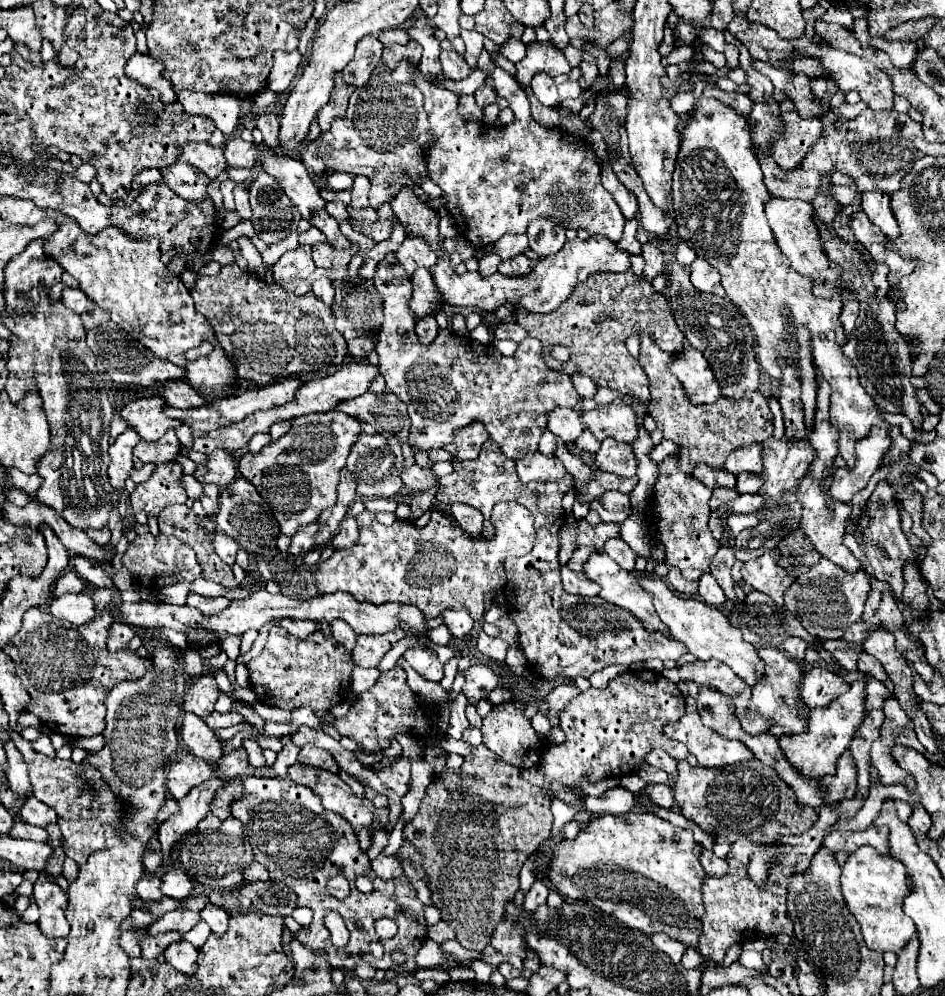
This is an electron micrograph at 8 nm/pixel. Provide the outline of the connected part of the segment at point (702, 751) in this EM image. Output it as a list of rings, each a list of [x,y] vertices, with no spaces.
[[[692,697],[686,699],[686,713],[678,723],[670,723],[664,727],[664,735],[676,739],[688,747],[688,751],[698,759],[702,767],[722,767],[738,761],[748,761],[754,755],[740,741],[730,741],[704,727],[696,701]]]

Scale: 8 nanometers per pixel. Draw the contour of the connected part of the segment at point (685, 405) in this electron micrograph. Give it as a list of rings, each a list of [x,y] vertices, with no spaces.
[[[640,333],[640,367],[646,371],[650,379],[650,403],[648,413],[656,421],[664,439],[672,439],[682,451],[678,451],[680,469],[686,475],[692,475],[694,465],[706,463],[712,469],[724,469],[724,461],[730,451],[738,447],[746,447],[752,443],[764,443],[773,433],[773,414],[768,399],[760,391],[746,391],[744,401],[736,403],[730,399],[720,399],[712,405],[692,405],[684,395],[684,387],[670,373],[668,363],[676,355],[664,353],[650,341],[646,333]]]

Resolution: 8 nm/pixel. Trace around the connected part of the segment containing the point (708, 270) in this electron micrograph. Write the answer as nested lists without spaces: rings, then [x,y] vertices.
[[[698,257],[698,259],[690,265],[690,269],[692,269],[690,281],[692,281],[692,285],[694,285],[698,291],[702,291],[702,293],[714,293],[714,295],[718,295],[718,297],[724,297],[724,295],[726,295],[724,289],[722,289],[722,285],[720,285],[720,273],[718,273],[716,269],[712,269],[712,267],[708,265],[708,261],[704,261],[702,257]]]

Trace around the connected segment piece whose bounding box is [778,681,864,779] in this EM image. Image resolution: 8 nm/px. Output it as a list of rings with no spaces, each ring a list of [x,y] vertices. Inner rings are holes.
[[[856,681],[850,685],[850,689],[838,697],[838,701],[832,701],[828,707],[822,709],[810,709],[810,719],[808,719],[808,731],[800,735],[782,735],[778,739],[780,749],[784,751],[786,759],[798,773],[804,777],[818,777],[822,779],[824,775],[834,775],[836,771],[836,761],[838,757],[850,747],[852,735],[856,727],[862,723],[864,717],[864,681]]]

